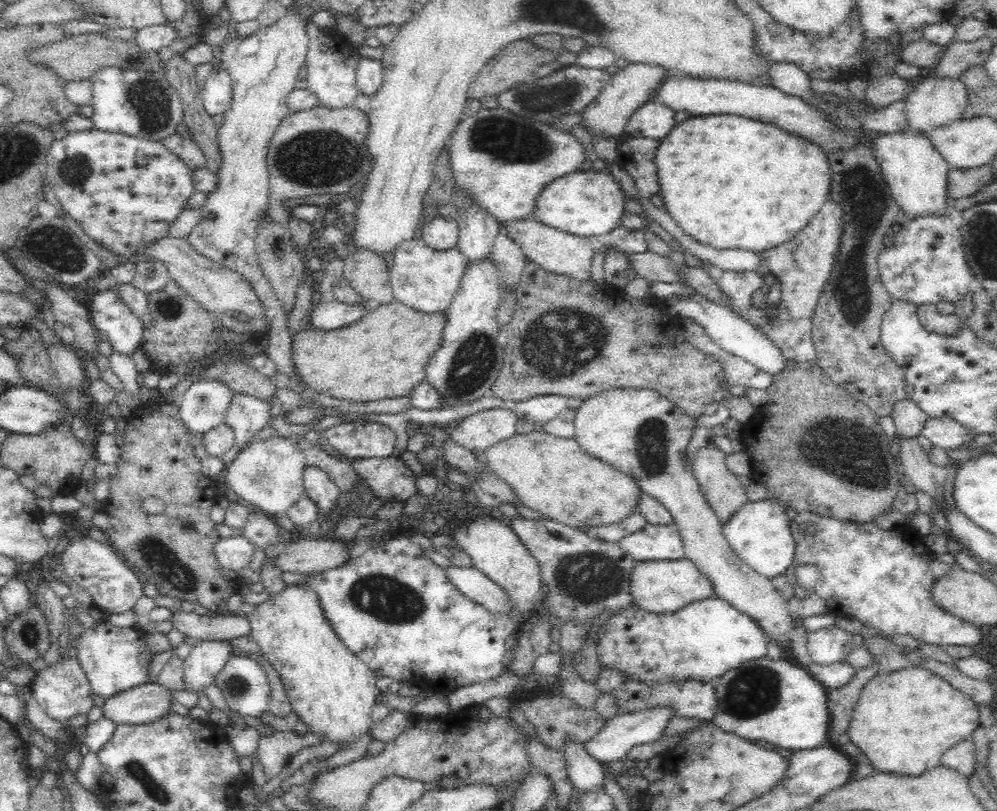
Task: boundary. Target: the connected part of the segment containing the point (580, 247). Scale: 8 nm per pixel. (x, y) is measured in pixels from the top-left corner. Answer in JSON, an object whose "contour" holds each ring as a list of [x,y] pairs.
{"contour":[[[530,218],[510,220],[510,222],[498,221],[498,228],[504,229],[504,233],[522,248],[527,261],[539,264],[544,270],[555,274],[566,275],[584,282],[595,282],[591,278],[594,252],[590,237],[562,232],[560,229],[546,226],[544,223]]]}

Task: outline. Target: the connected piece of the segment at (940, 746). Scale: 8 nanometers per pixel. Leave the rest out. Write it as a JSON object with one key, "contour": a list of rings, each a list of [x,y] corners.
{"contour":[[[908,666],[899,671],[877,673],[864,684],[849,722],[848,736],[870,760],[876,772],[918,776],[940,765],[942,755],[968,738],[978,725],[980,716],[971,697],[928,669]]]}

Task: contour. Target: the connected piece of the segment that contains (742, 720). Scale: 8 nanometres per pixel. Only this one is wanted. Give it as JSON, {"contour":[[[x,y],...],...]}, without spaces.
{"contour":[[[769,657],[754,658],[724,672],[713,685],[718,706],[710,721],[723,732],[791,751],[816,748],[828,740],[826,688],[800,665]]]}

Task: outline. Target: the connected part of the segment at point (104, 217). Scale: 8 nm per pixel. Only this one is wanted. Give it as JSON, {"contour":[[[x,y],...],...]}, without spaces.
{"contour":[[[91,129],[55,139],[46,152],[42,176],[90,238],[116,256],[130,258],[138,248],[166,237],[186,200],[195,193],[190,170],[158,141]]]}

